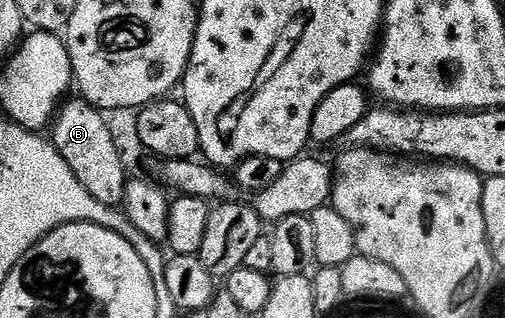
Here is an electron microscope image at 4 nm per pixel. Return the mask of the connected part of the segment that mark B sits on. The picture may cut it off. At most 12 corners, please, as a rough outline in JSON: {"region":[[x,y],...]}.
{"region":[[65,101],[50,140],[90,196],[123,203],[128,168],[101,111]]}

